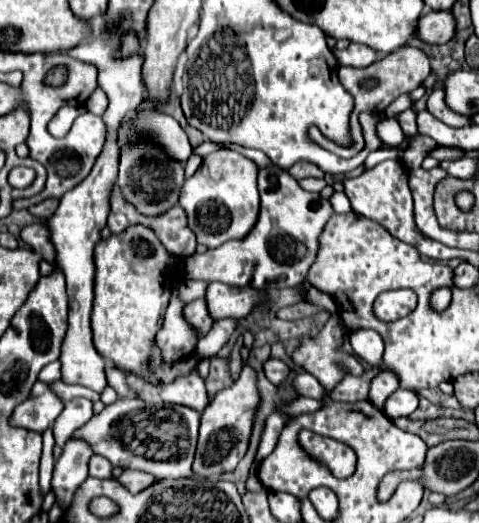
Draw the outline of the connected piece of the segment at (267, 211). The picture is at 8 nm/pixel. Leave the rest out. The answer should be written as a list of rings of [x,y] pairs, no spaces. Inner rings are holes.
[[[273,165],[259,169],[257,187],[261,193],[261,213],[251,233],[241,241],[227,241],[201,255],[185,257],[179,263],[179,279],[221,281],[225,285],[253,289],[281,289],[303,283],[317,253],[317,237],[325,221],[333,215],[333,209],[319,193],[303,191],[287,171]]]

